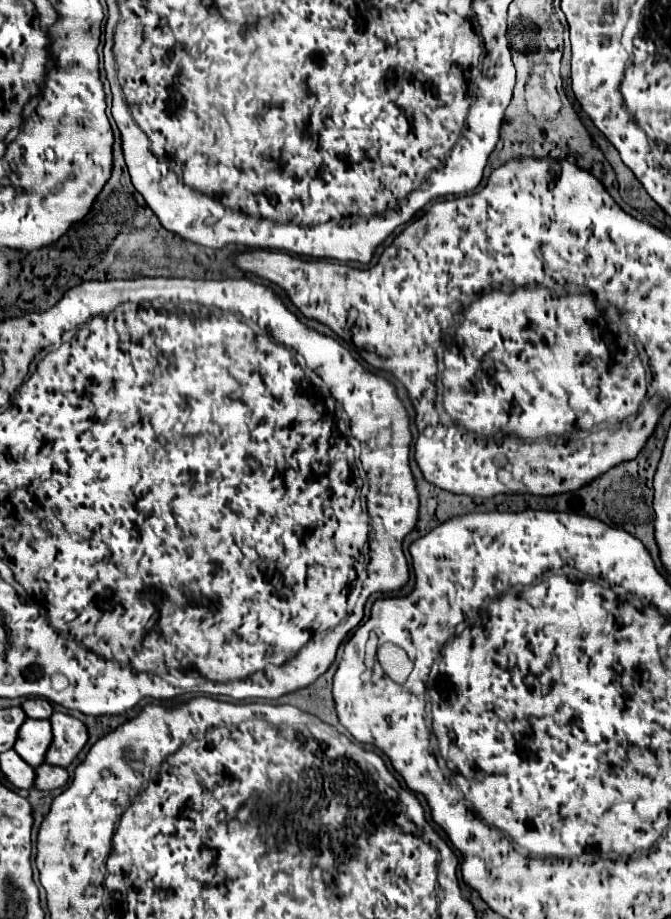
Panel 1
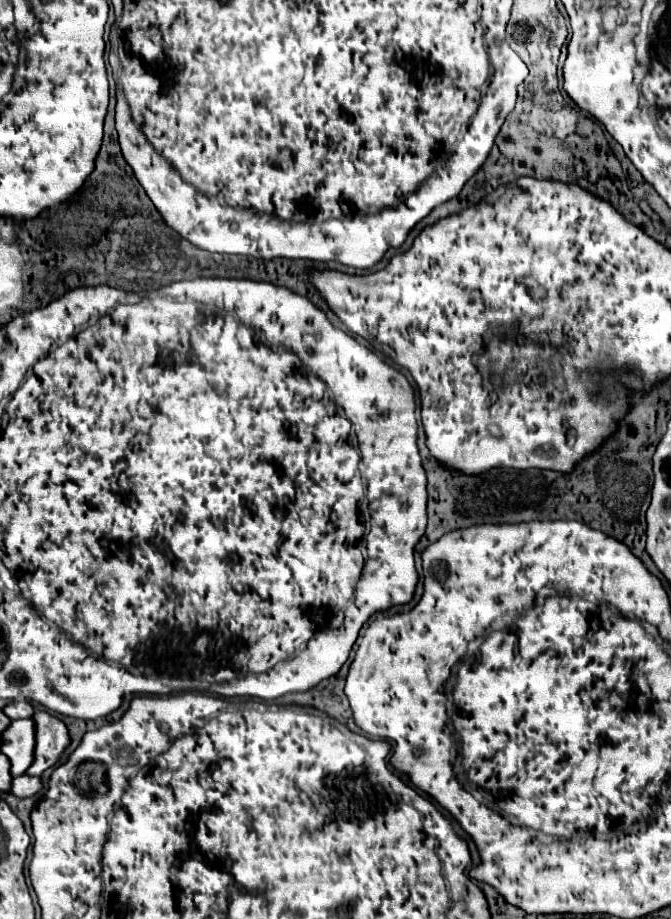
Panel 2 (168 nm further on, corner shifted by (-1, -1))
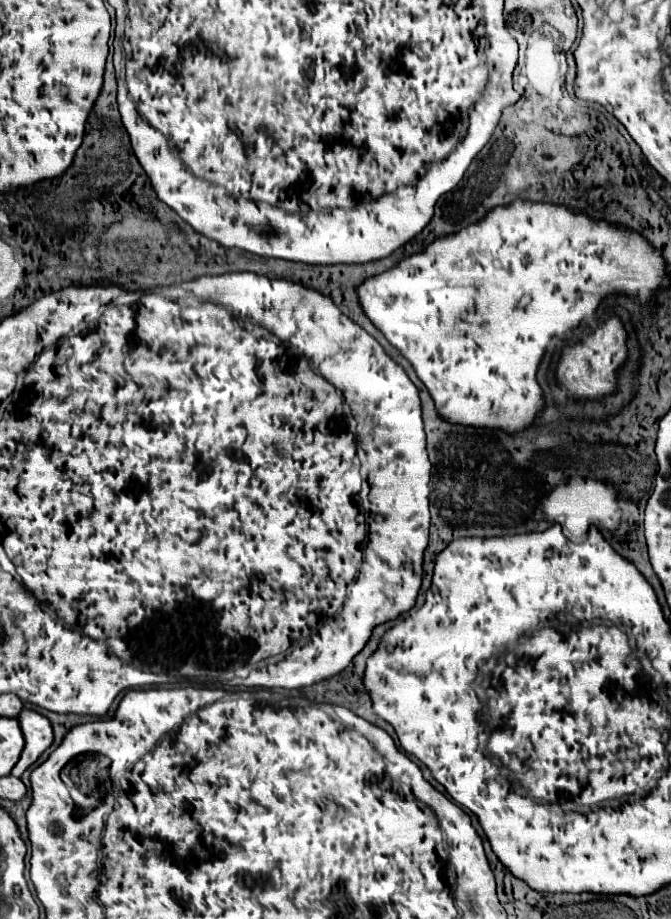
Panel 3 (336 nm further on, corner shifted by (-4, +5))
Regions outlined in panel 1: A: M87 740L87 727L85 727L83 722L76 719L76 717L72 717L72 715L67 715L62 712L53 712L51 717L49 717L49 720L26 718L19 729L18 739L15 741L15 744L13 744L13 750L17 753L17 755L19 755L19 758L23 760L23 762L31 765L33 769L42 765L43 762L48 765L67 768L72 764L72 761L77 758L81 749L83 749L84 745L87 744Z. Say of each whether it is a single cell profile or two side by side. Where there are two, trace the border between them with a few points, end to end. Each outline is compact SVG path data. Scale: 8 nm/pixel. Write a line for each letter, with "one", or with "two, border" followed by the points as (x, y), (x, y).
A: two, border (49, 720), (51, 740), (43, 756), (44, 761)

